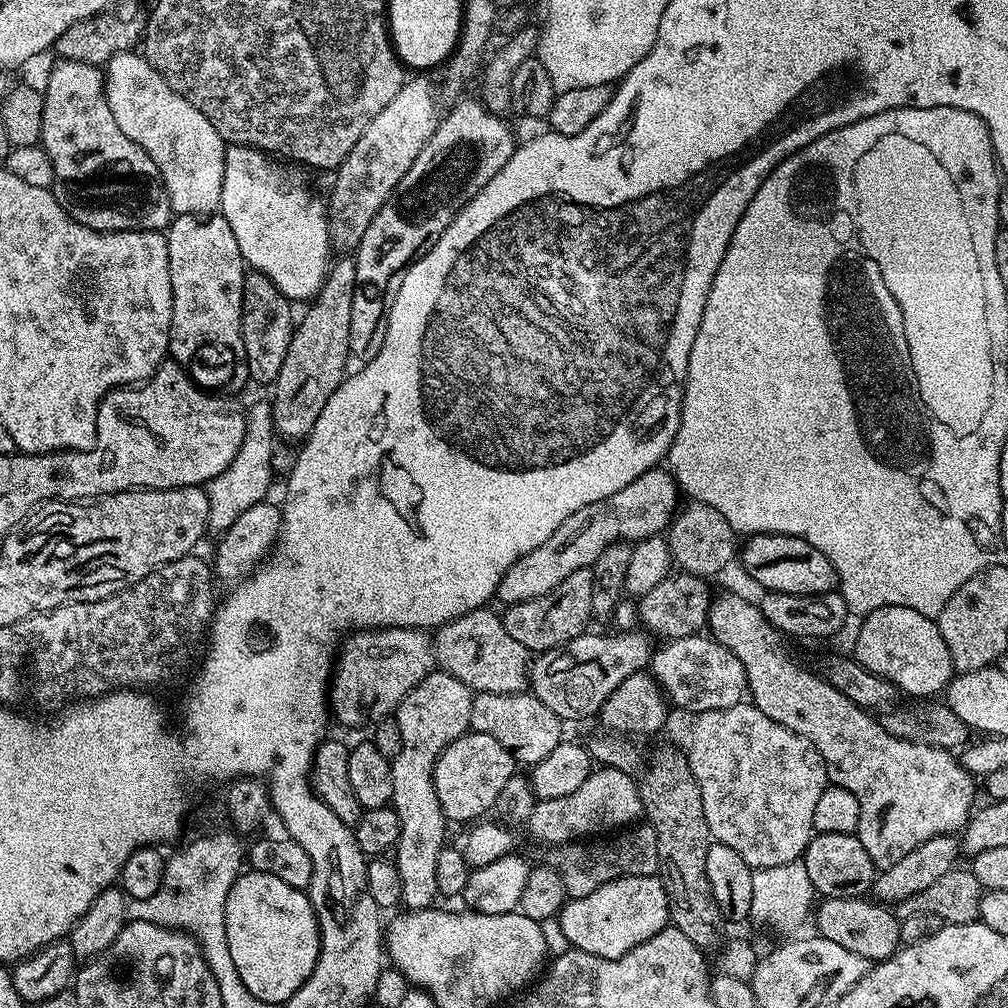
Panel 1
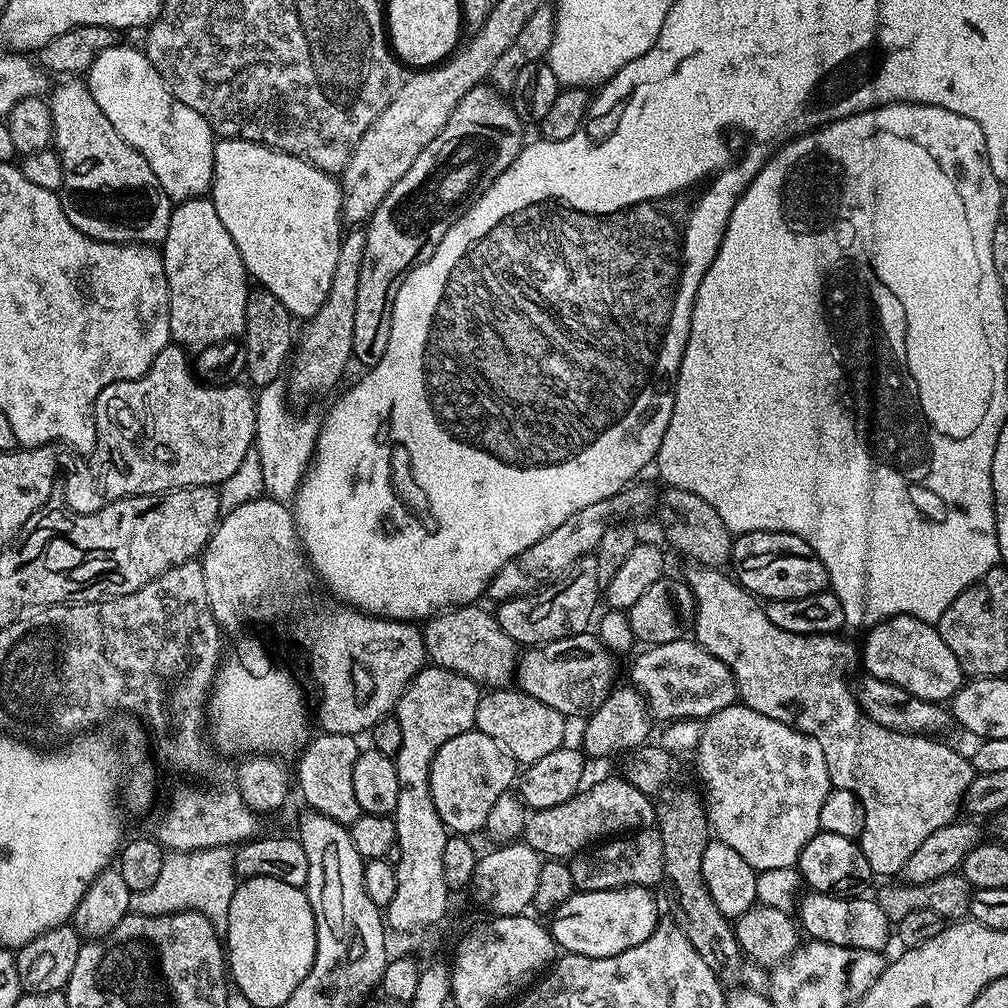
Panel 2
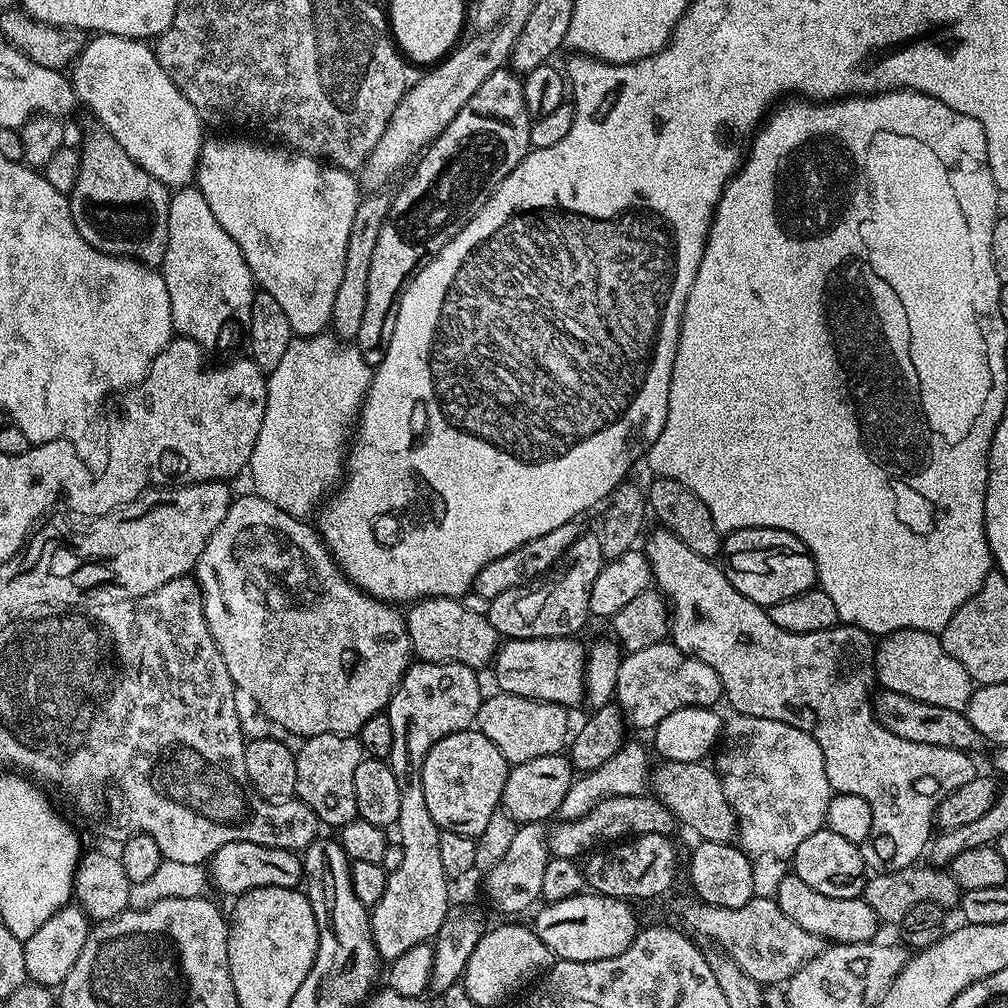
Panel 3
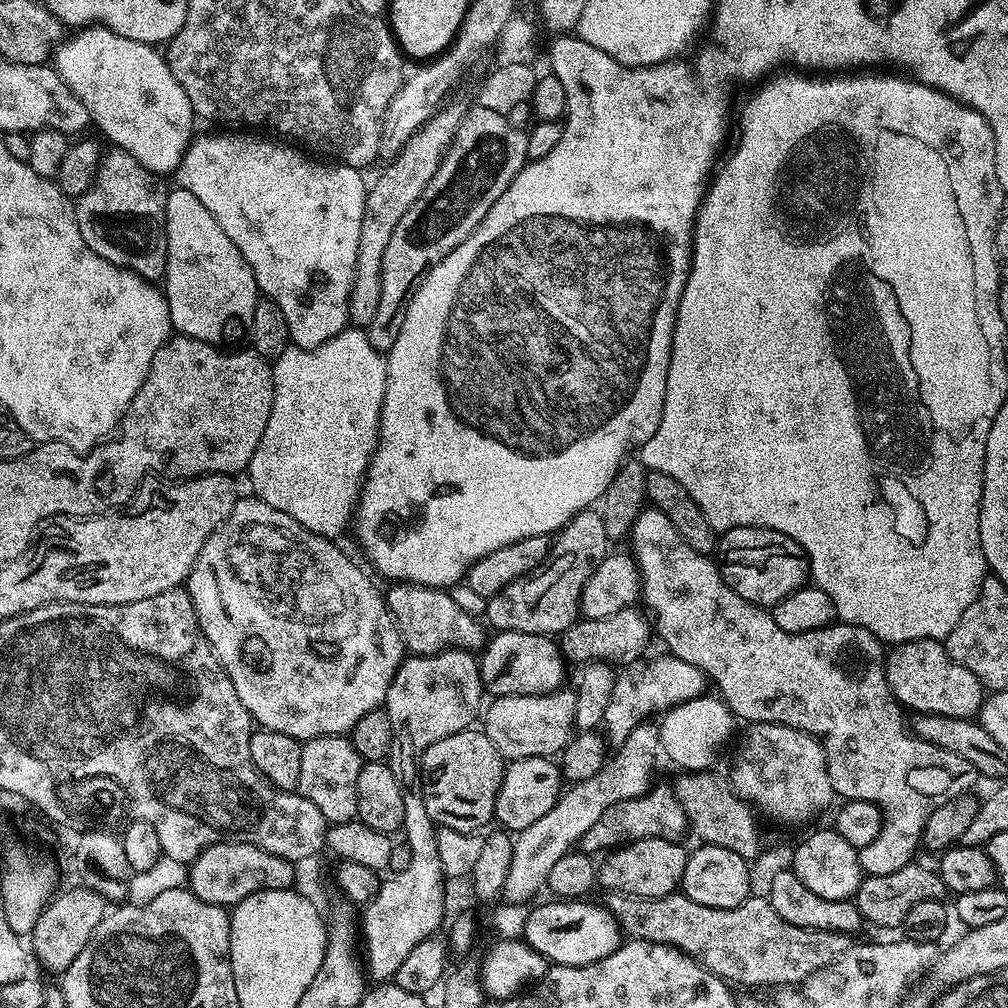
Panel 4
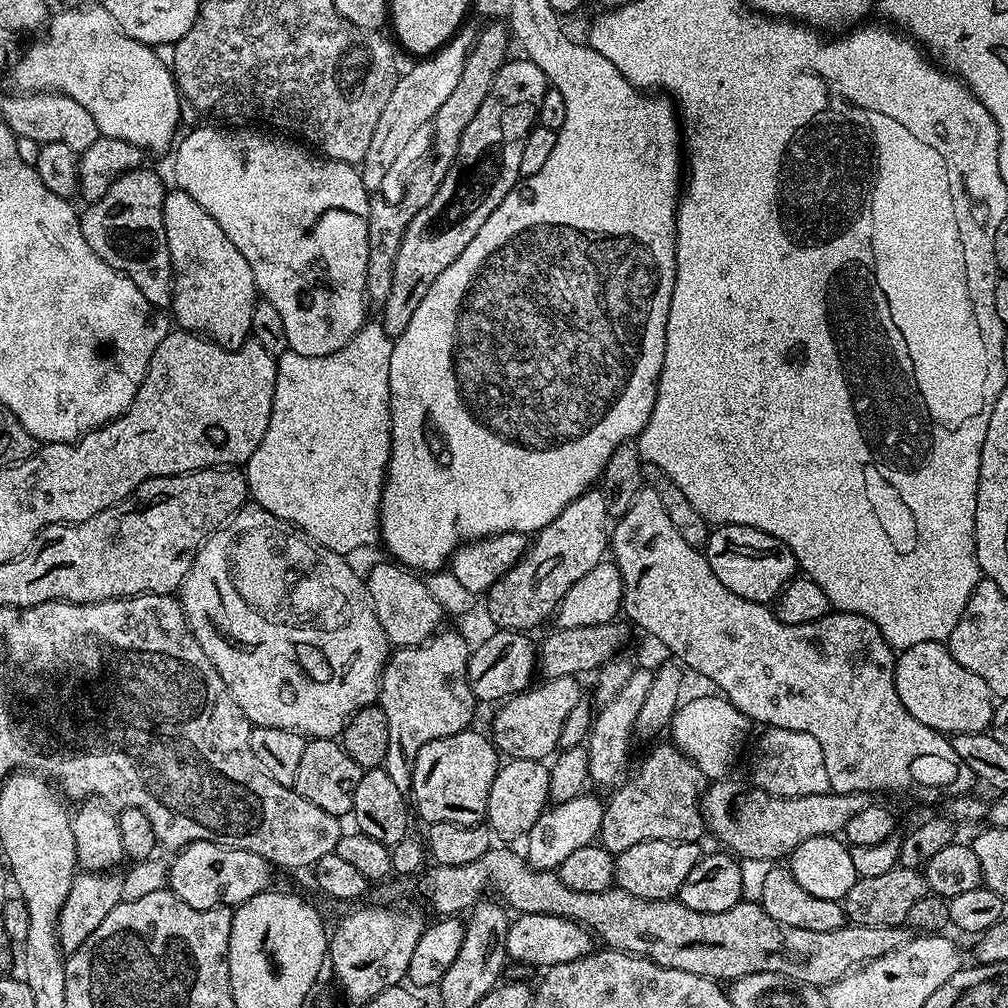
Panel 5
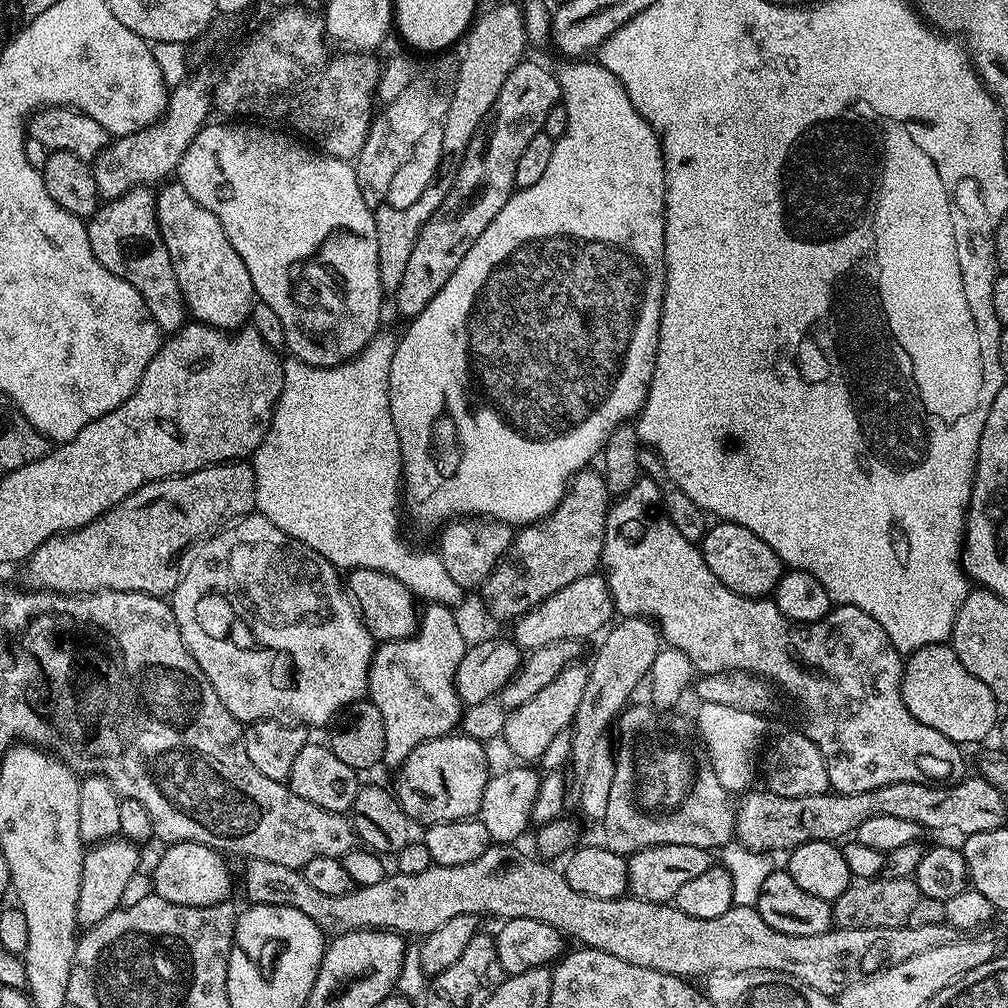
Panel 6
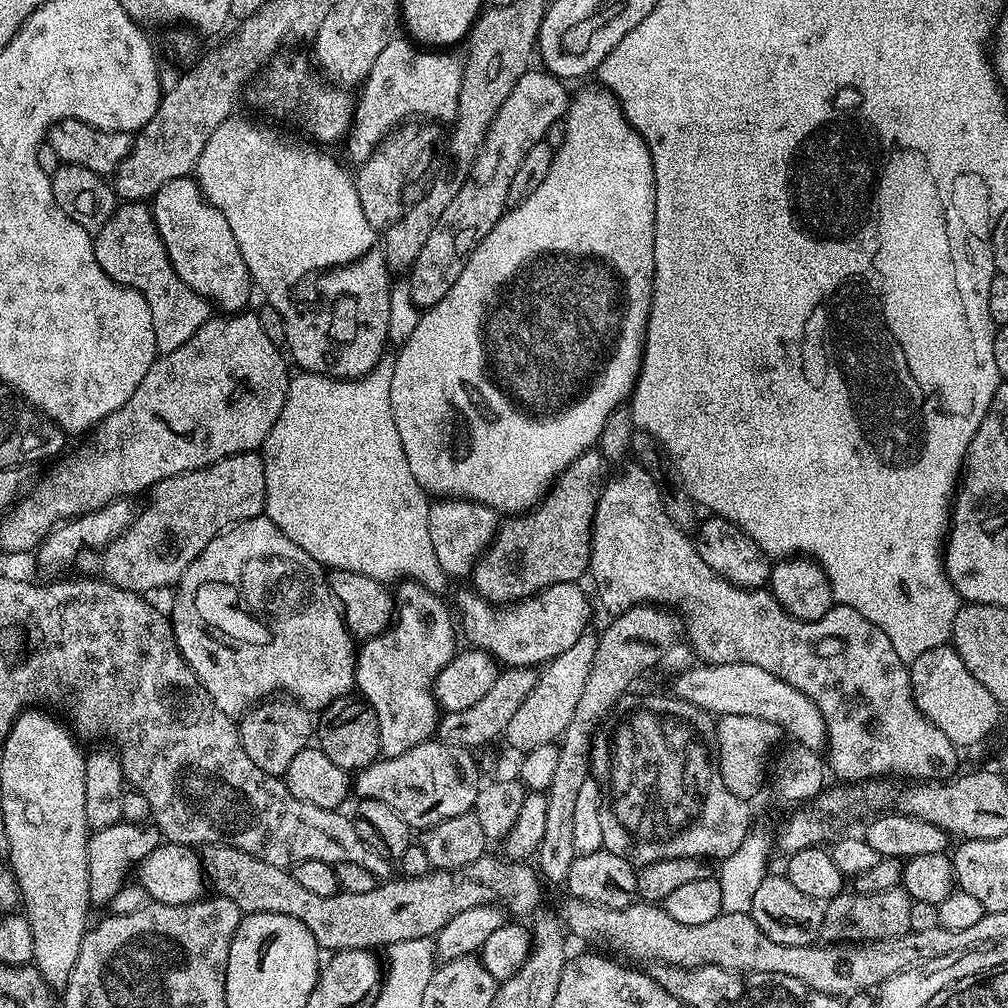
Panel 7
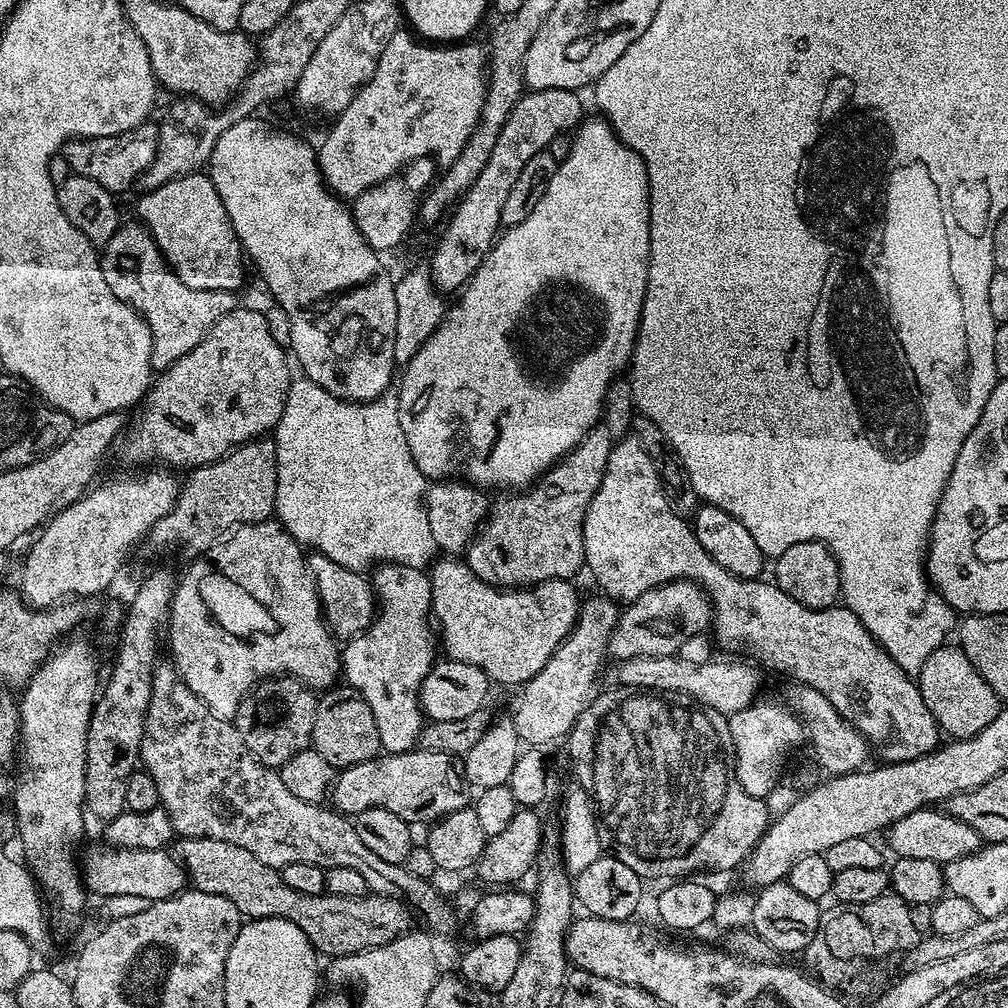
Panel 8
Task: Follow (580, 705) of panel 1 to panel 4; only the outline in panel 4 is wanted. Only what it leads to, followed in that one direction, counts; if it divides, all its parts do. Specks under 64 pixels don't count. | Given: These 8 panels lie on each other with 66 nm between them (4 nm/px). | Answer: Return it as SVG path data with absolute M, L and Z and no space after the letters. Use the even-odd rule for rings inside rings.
M496 632L479 653L480 680L489 697L529 696L559 692L564 680L566 661L559 643L551 636L522 634L521 632Z

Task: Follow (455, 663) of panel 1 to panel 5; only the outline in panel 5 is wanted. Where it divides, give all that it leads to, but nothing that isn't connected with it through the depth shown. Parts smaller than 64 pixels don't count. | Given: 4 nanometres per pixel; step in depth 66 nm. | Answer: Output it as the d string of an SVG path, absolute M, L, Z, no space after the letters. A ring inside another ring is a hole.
M395 562L387 563L376 564L369 570L368 580L366 576L366 599L371 604L389 645L413 648L425 644L431 636L441 631L440 619L445 619L446 613L438 602L434 602L427 583L415 571Z

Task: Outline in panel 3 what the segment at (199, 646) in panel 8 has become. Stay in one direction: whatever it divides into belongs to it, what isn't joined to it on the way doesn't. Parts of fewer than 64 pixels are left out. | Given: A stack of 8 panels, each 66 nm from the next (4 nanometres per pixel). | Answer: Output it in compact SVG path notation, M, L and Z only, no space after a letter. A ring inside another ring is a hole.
M237 495L233 499L230 510L226 510L226 518L222 518L222 526L210 534L210 542L206 542L206 550L198 558L194 569L194 579L200 586L204 599L206 622L210 626L210 634L226 662L226 670L230 670L232 683L241 693L244 692L260 707L260 712L268 720L273 720L280 728L293 732L299 738L317 736L318 734L342 734L350 736L359 733L366 721L374 718L374 714L385 711L392 701L392 695L400 687L400 680L408 665L413 663L414 653L408 633L408 621L400 616L391 603L377 600L369 596L358 585L352 583L341 570L339 563L328 551L323 539L315 527L312 528L303 519L291 516L285 510L255 495Z

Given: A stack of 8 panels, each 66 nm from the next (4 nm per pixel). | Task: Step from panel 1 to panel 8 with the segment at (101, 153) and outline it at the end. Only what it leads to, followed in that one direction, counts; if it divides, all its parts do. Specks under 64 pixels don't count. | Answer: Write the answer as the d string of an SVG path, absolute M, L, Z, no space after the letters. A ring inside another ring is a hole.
M121 223L120 229L102 245L100 265L106 278L106 286L122 302L140 313L152 331L152 367L156 370L169 368L182 354L190 354L202 338L226 314L238 307L236 292L226 290L194 290L182 282L168 267L168 262L148 233L143 223Z

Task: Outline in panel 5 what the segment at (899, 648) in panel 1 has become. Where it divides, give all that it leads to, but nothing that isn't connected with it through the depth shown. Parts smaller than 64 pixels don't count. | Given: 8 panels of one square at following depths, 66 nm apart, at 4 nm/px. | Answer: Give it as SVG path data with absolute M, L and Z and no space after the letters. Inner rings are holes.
M935 640L934 642L918 642L918 646L903 649L896 658L896 673L894 682L898 690L898 698L902 698L902 706L922 722L922 726L930 726L936 732L943 732L957 736L958 734L974 734L988 732L994 711L994 697L990 686L978 678L978 674L970 674L966 666L961 666L953 658L947 643Z

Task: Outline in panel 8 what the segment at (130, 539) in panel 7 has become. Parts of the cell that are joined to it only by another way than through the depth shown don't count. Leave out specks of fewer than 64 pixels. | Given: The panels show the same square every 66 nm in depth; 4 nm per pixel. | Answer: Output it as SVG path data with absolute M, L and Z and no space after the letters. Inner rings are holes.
M257 438L232 449L221 460L204 464L201 468L191 469L187 473L188 481L180 484L180 493L176 495L170 514L163 516L148 533L147 543L152 543L160 552L172 552L181 548L188 558L203 554L217 543L225 534L231 533L242 524L257 524L273 515L275 506L275 442L272 438Z

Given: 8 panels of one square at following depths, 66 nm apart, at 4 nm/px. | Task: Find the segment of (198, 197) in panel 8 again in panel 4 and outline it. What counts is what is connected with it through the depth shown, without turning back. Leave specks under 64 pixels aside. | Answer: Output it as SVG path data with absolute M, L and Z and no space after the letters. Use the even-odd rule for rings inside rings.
M173 188L164 197L168 261L162 281L170 322L179 335L220 346L231 324L237 324L244 334L251 333L254 306L262 293L256 287L254 270L242 258L242 250L226 238L226 230L214 222L214 214L190 190Z

